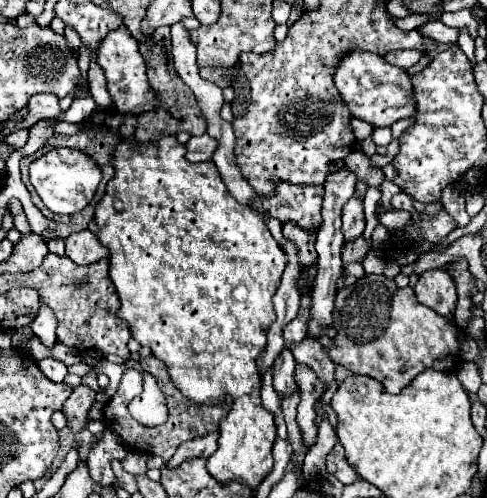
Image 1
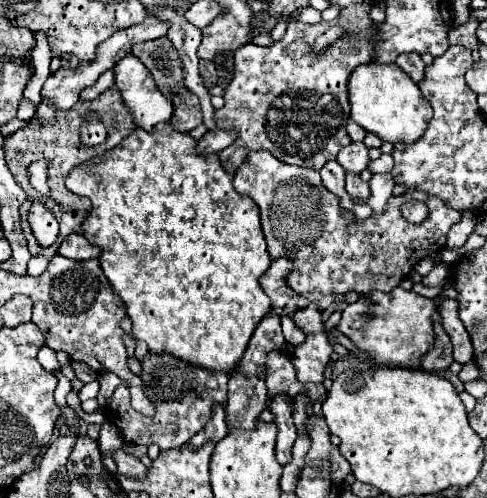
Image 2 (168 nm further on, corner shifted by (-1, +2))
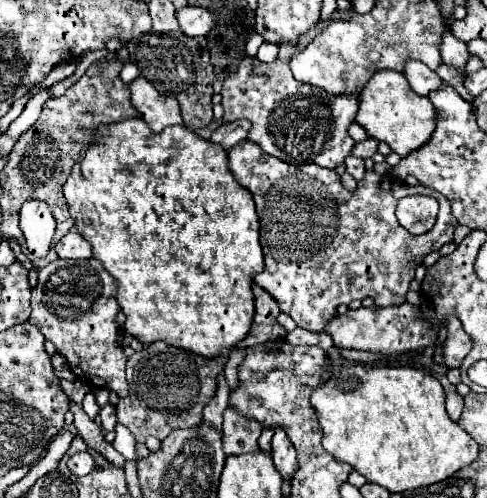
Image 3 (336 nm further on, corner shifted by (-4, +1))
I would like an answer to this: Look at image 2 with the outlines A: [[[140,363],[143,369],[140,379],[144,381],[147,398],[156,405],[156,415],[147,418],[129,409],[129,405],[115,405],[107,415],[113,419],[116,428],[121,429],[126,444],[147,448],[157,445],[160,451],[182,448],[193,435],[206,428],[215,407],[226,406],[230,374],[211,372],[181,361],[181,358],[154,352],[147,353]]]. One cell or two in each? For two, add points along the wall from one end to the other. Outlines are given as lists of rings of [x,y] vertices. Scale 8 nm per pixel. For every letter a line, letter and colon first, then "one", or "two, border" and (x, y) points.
A: one

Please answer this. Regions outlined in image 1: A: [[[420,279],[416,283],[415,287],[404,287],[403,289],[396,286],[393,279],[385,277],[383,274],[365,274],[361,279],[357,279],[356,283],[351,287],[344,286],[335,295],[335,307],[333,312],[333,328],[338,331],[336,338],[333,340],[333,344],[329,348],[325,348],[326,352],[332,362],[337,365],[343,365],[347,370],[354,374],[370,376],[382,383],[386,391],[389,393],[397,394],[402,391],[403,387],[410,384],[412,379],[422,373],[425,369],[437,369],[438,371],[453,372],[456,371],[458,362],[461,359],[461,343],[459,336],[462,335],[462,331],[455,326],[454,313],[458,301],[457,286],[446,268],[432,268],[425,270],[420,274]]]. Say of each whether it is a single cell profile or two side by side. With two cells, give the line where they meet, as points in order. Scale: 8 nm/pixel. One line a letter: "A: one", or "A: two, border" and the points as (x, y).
A: two, border (413, 288), (415, 297), (420, 303), (435, 310), (454, 326)

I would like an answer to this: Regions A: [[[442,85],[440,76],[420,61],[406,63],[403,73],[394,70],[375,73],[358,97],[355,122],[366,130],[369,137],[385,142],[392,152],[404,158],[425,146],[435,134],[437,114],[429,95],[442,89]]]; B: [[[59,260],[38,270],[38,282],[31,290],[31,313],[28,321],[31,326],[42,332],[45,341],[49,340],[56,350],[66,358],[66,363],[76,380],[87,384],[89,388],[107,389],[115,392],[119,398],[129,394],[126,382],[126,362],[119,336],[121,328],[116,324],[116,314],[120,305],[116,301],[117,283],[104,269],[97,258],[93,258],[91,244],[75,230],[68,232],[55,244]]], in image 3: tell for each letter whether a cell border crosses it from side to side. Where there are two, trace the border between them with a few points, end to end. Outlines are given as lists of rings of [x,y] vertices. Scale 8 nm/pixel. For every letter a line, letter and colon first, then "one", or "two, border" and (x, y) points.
A: two, border (403, 72), (407, 83), (418, 94), (428, 97)
B: two, border (92, 257), (75, 259), (59, 259)

